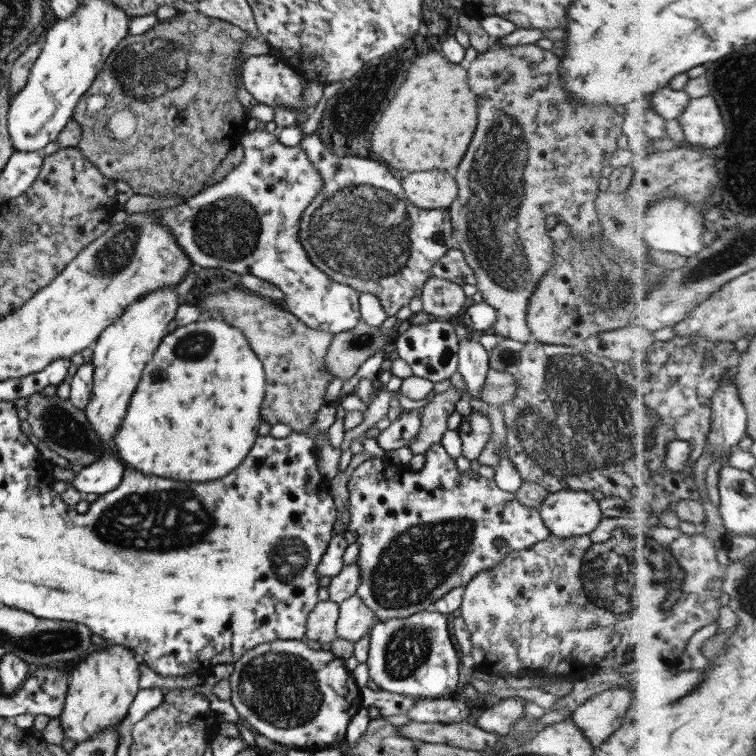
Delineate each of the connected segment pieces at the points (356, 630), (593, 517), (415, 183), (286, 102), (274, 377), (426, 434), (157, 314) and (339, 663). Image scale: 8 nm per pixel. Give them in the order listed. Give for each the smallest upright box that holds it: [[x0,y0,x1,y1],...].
[[335,594,374,643],[538,490,610,537],[400,169,457,210],[240,55,309,114],[197,289,333,433],[406,385,460,455],[84,286,181,446],[228,639,362,750]]

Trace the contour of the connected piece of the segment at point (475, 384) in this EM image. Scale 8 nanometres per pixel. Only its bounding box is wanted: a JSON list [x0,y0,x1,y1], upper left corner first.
[457,331,488,399]

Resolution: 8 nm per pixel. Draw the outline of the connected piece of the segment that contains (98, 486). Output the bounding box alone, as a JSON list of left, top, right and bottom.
[72,449,126,496]

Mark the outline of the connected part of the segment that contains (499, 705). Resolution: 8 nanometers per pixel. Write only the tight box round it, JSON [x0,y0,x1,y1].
[474,697,524,735]

